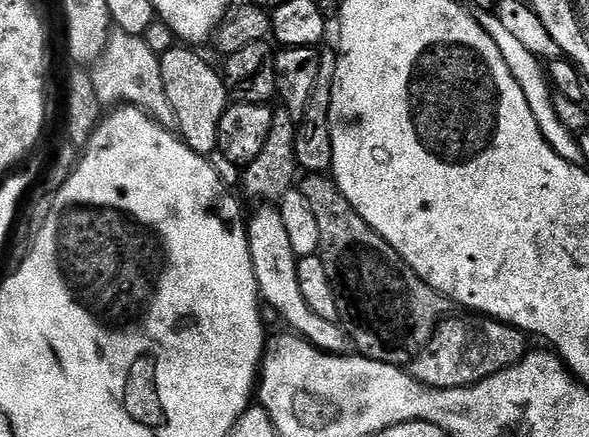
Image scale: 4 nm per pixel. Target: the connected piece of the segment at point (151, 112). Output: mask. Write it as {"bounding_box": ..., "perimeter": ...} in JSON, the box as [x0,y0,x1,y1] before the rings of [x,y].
{"bounding_box":[90,31,174,127],"perimeter":[[[117,31],[111,32],[104,51],[92,66],[90,78],[96,87],[96,99],[103,107],[135,105],[145,111],[153,121],[170,127],[174,125],[172,103],[164,92],[164,81],[160,76],[159,54],[153,53],[142,37]]]}

